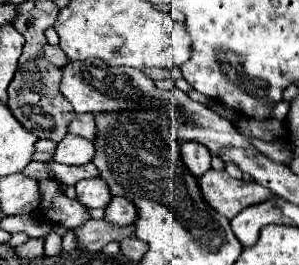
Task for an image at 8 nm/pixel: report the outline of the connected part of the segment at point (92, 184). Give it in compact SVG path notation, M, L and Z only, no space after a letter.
M86 178L74 184L78 202L82 202L86 208L104 208L110 202L110 192L106 190L106 184L100 178Z

